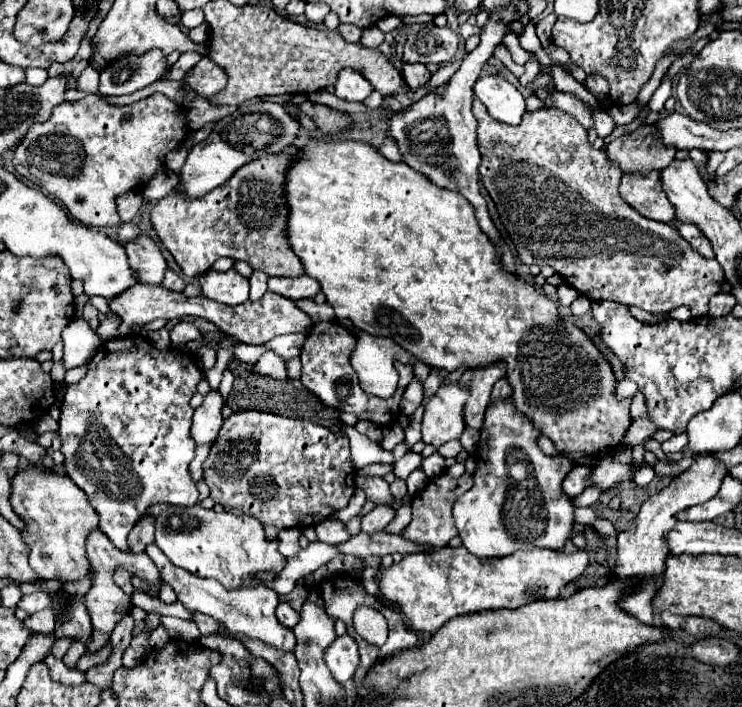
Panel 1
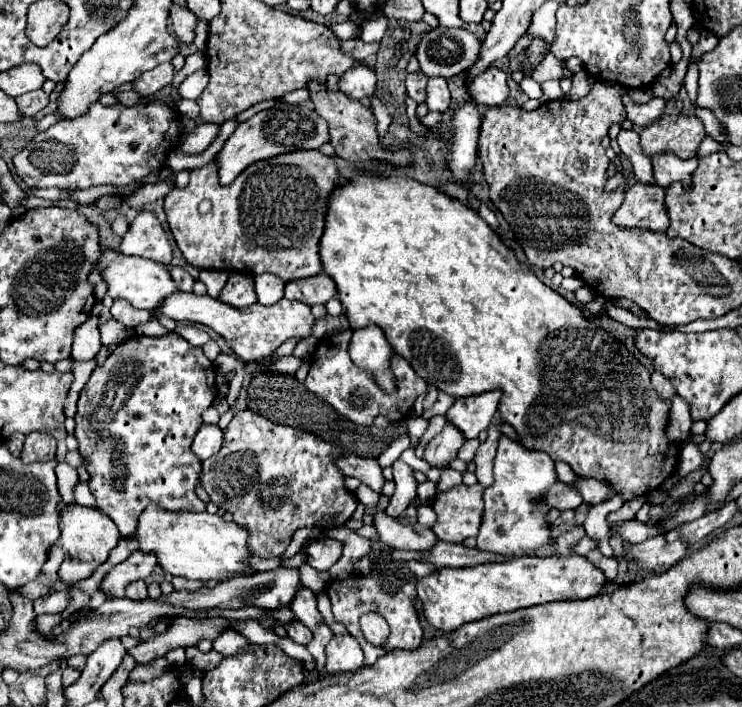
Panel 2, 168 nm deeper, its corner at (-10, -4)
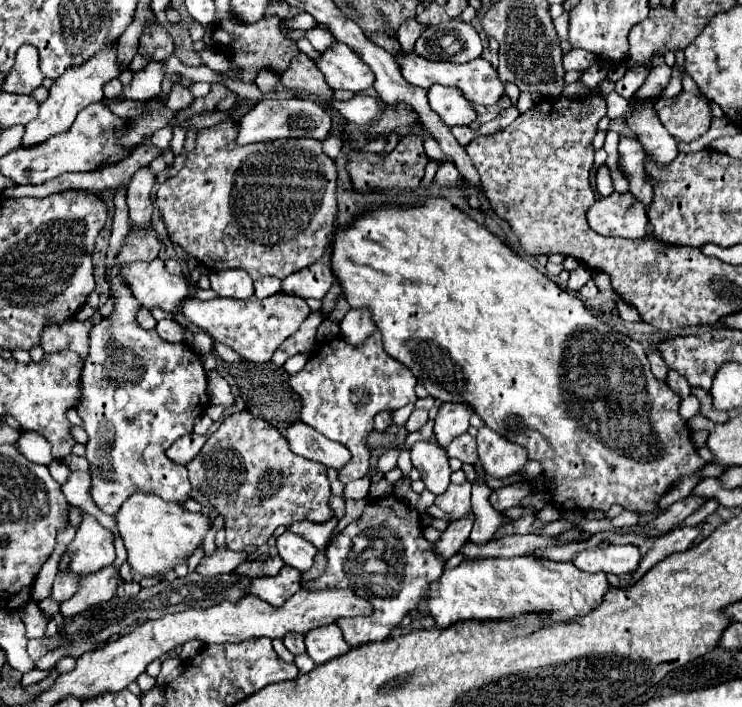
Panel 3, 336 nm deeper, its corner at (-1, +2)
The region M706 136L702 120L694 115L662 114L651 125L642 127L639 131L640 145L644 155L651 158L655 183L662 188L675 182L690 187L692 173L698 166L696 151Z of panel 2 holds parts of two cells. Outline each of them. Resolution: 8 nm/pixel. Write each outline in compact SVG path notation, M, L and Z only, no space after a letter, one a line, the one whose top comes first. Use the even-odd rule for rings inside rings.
M662 114L639 131L641 149L649 158L668 151L680 159L693 159L706 136L698 116L682 114Z
M662 152L651 157L655 183L662 188L679 182L691 186L692 173L698 166L698 159L680 159L675 153Z

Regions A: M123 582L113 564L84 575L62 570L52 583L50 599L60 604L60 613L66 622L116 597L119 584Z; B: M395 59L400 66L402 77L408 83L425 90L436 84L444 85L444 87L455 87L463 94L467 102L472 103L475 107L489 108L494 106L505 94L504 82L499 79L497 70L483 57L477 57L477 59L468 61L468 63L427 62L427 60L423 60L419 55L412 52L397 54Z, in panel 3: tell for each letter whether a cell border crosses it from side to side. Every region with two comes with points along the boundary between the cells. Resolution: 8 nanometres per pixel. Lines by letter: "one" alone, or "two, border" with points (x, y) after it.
A: two, border (80, 575), (75, 592), (60, 604)
B: one

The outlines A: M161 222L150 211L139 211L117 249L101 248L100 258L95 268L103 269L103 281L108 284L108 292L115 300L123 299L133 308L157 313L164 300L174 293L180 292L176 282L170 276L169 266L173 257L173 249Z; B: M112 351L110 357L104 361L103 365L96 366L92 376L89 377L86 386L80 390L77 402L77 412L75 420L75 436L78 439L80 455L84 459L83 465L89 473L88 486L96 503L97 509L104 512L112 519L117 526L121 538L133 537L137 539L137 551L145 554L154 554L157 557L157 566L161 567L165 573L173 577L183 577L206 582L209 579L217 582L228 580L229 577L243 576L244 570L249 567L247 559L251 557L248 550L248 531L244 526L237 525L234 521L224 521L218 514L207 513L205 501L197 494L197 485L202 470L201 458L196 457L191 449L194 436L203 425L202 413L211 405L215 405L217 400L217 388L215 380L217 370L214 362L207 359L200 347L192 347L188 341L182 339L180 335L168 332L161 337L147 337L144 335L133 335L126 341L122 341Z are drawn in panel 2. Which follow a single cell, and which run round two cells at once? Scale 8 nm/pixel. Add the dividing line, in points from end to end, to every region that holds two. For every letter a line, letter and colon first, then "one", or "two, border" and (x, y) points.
A: two, border (114, 250), (127, 255), (151, 258), (168, 266)
B: two, border (205, 510), (166, 509), (155, 503), (149, 503), (137, 517), (135, 531), (132, 536)

